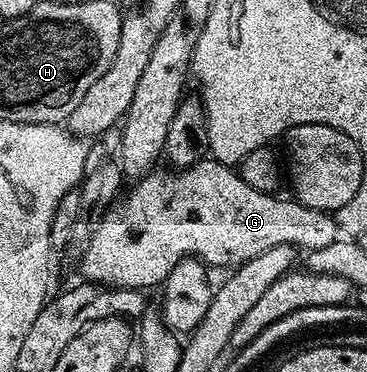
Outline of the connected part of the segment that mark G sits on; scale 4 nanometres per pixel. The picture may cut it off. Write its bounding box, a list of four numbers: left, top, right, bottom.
[77,159,341,291]

